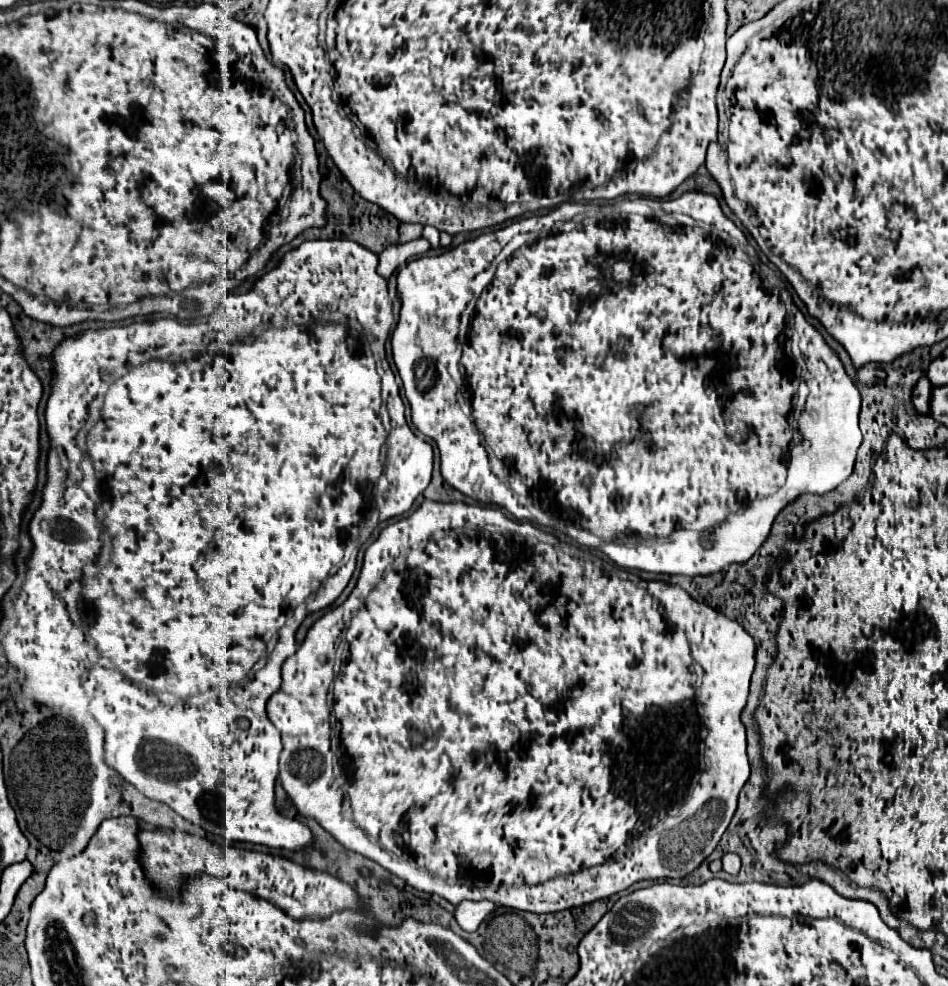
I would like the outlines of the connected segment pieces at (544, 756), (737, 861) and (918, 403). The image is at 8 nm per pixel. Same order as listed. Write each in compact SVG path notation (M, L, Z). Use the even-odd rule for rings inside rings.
M424 501L410 517L388 525L380 533L380 537L366 549L364 557L366 557L364 561L382 561L382 577L380 577L380 567L376 567L378 573L374 575L372 573L374 565L364 565L362 577L360 577L358 585L354 587L354 591L348 595L348 599L340 607L336 607L336 609L328 611L326 615L322 615L308 629L306 639L300 645L300 649L292 657L288 657L284 661L284 665L282 665L282 687L280 687L278 693L274 693L268 699L268 705L266 705L268 719L282 733L284 749L282 749L282 757L280 757L280 781L282 781L282 787L288 793L288 797L294 801L294 805L296 805L300 815L312 817L328 833L332 833L336 841L342 841L346 849L356 851L356 853L376 861L378 865L382 865L390 873L394 873L396 877L404 879L414 889L420 889L420 891L426 891L426 893L436 893L436 895L444 897L446 901L450 901L452 905L458 905L464 899L470 899L470 901L488 899L488 901L492 901L496 905L520 909L520 911L532 911L532 913L556 913L556 911L564 911L564 909L570 909L570 907L580 907L580 905L586 905L586 903L594 903L598 899L606 899L606 897L610 897L610 895L614 895L618 891L624 891L632 883L642 881L642 879L682 879L688 873L692 873L704 861L704 847L706 847L706 857L714 851L714 847L718 845L720 837L724 835L724 831L726 831L726 827L728 827L728 823L730 823L730 819L732 819L732 815L736 811L738 793L740 793L742 785L746 783L746 779L750 775L750 765L748 765L748 757L746 757L746 735L744 735L744 725L740 723L740 713L738 711L742 711L742 707L746 705L750 675L754 671L754 641L742 629L742 625L738 625L736 621L732 621L726 615L718 613L710 605L698 603L680 585L672 585L672 583L666 583L666 581L650 581L648 587L642 589L642 585L646 585L646 583L642 583L636 575L630 575L628 571L616 569L614 563L610 563L610 561L604 563L600 557L594 557L588 551L576 549L572 545L568 549L568 543L562 543L554 535L544 533L544 531L540 531L540 529L536 529L536 527L532 527L528 523L514 523L498 509L482 509L482 507L466 505L466 503ZM342 631L346 631L348 649L346 649L346 653L342 653L340 671L338 671L338 675L335 675L333 667ZM696 663L704 671L702 683L698 687L698 693L696 693ZM333 681L334 717L336 717L336 737L338 737L336 747L338 747L338 755L342 755L342 771L346 771L346 791L342 791L342 783L338 783L338 779L334 775L334 763L332 763L334 755L332 755L332 749L330 749L330 708L326 705L326 695L328 695L330 683L333 683Z
M728 852L726 855L723 855L721 862L722 865L724 865L722 869L724 869L726 873L730 873L730 875L738 875L741 869L741 859L737 854Z
M926 377L918 379L918 383L912 387L912 405L914 409L920 413L920 415L926 415L928 413L928 401L930 401L930 391L932 391L932 385Z

